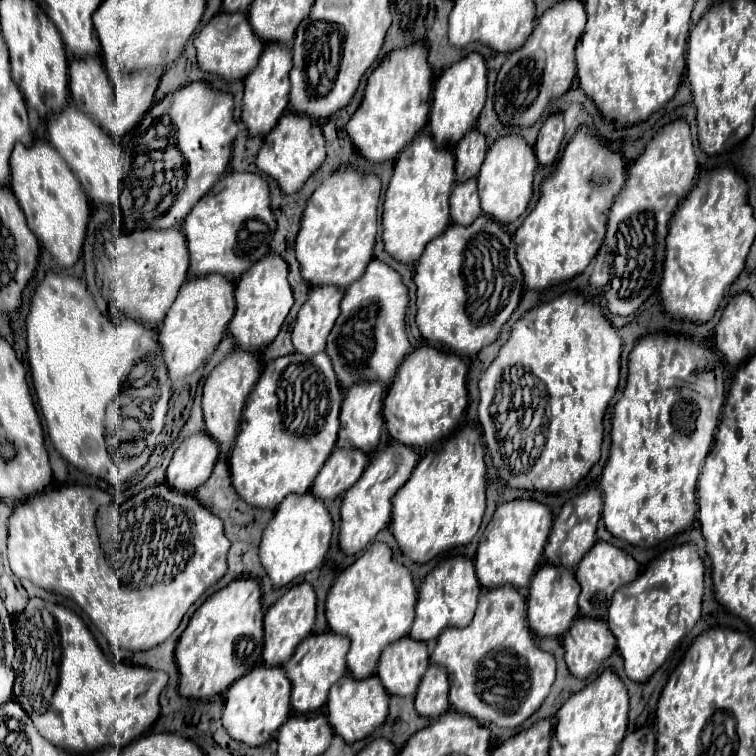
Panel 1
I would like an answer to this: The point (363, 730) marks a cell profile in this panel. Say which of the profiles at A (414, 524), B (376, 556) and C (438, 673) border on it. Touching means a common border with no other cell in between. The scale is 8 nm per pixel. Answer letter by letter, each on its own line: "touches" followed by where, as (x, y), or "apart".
A: apart
B: touches (360, 679)
C: apart

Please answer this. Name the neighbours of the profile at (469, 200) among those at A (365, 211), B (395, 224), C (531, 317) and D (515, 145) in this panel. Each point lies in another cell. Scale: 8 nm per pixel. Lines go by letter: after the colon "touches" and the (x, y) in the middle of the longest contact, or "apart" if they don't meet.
A: apart
B: touches (449, 203)
C: apart
D: touches (478, 195)

